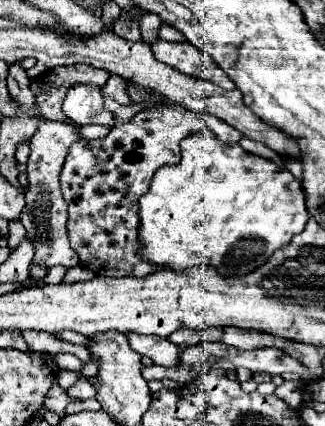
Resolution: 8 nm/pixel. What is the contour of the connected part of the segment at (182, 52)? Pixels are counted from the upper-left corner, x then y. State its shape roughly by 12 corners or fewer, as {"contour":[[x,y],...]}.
{"contour":[[156,39],[152,53],[180,73],[234,89],[228,75],[188,41]]}

